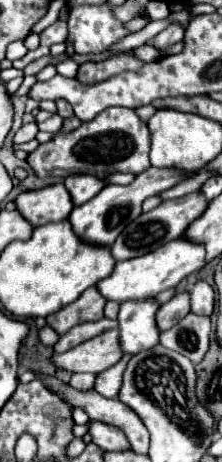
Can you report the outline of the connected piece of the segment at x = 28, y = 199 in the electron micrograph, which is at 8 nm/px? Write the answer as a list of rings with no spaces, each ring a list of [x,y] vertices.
[[[51,184],[39,190],[27,190],[17,196],[17,210],[33,224],[43,226],[49,222],[65,220],[73,206],[73,200],[63,184]]]

